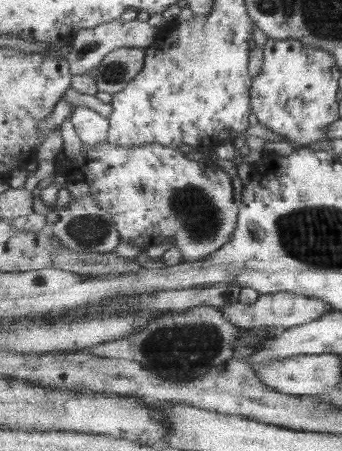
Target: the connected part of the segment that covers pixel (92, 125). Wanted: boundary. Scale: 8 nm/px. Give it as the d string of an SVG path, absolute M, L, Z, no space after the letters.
M76 107L71 122L83 143L99 144L108 140L110 119L101 116L89 107Z

